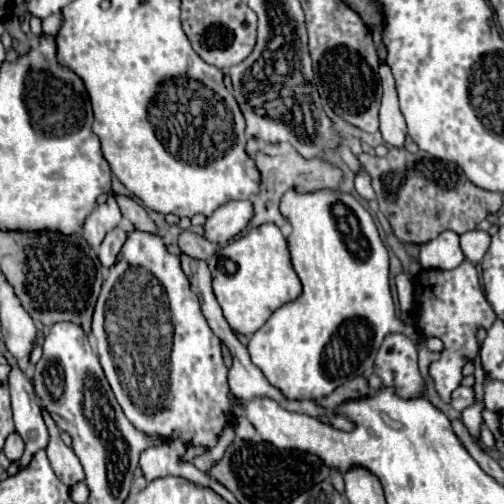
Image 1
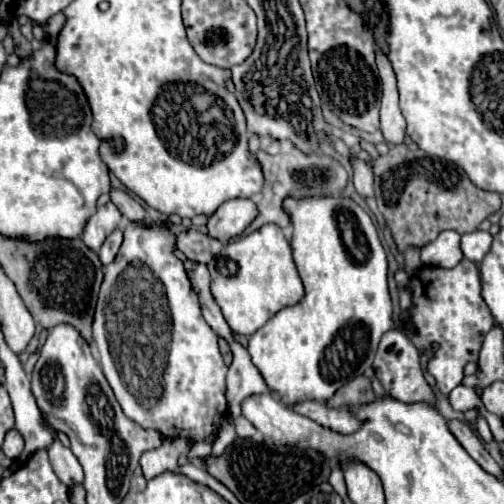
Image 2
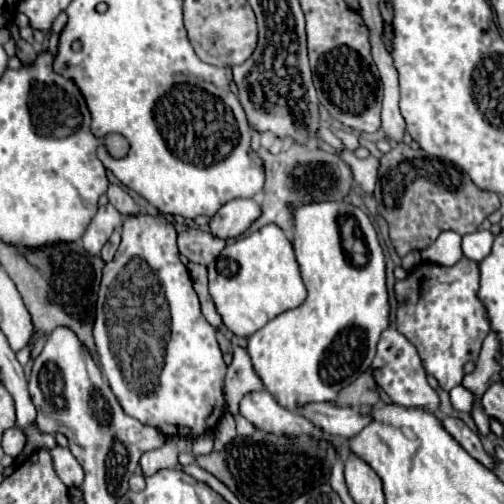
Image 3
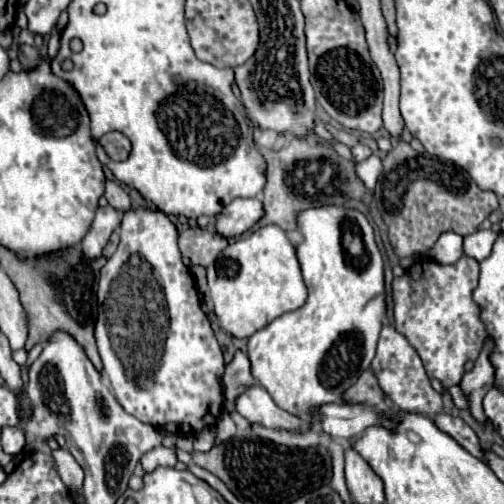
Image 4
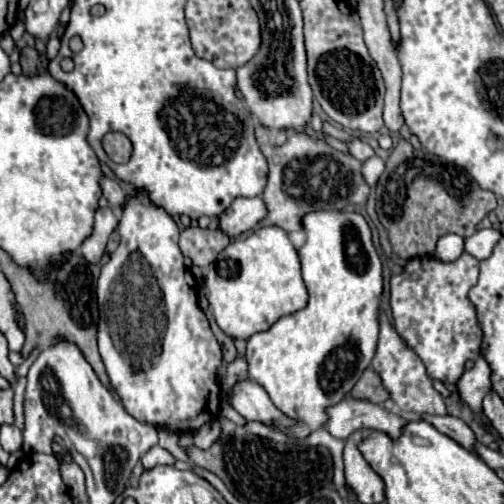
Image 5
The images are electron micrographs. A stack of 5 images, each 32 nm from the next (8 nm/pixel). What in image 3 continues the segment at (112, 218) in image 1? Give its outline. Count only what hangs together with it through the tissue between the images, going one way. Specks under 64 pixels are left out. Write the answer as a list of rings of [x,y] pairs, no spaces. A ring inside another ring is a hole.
[[[112,204],[100,206],[92,218],[86,234],[82,236],[82,246],[88,254],[100,254],[102,246],[108,242],[110,234],[122,224],[122,214],[112,208]]]

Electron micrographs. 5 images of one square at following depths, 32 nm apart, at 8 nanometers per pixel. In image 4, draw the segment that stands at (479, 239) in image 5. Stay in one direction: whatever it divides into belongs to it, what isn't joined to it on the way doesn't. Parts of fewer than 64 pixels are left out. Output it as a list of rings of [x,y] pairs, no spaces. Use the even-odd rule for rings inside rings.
[[[476,230],[474,234],[464,238],[464,254],[476,260],[484,260],[490,256],[496,238],[498,234],[494,230]]]

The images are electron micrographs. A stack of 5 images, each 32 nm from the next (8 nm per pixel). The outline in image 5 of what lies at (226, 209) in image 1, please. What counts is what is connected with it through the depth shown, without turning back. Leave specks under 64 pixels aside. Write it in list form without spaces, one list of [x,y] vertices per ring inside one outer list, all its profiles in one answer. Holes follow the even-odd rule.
[[[260,196],[256,198],[236,198],[232,206],[220,214],[220,230],[228,236],[238,236],[254,228],[268,214],[266,204]]]

